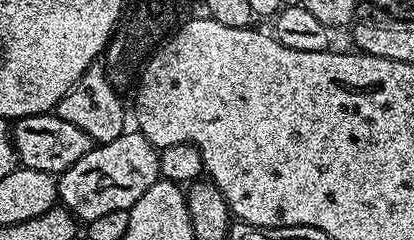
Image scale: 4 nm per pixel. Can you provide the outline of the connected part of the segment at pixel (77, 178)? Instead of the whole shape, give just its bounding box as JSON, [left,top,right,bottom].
[57,130,160,222]

